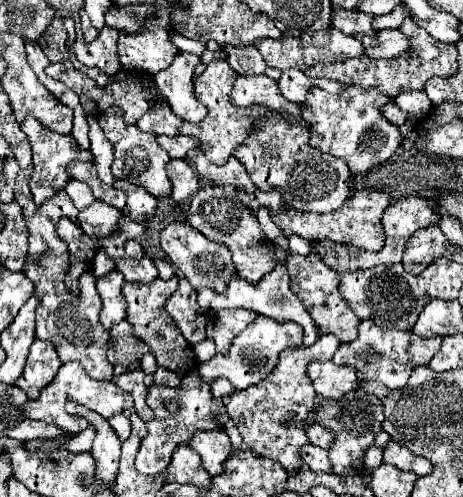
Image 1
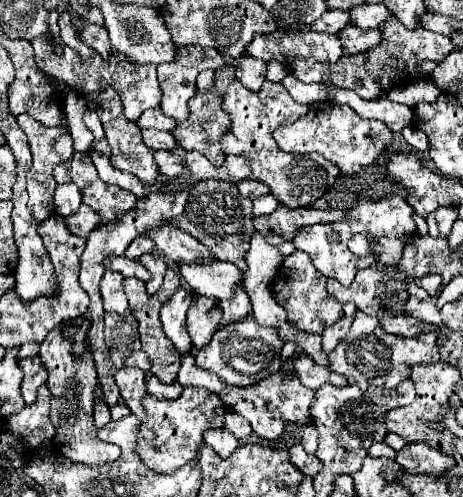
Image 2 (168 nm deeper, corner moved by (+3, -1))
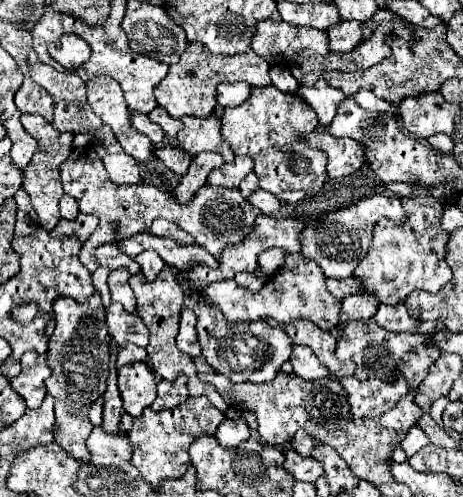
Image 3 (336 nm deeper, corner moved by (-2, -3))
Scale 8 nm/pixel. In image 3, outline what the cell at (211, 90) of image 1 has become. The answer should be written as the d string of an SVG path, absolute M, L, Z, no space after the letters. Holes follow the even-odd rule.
M214 113L204 119L184 117L182 123L184 129L176 135L176 139L184 151L188 151L190 155L198 155L202 151L214 151L220 153L226 159L226 163L234 161L232 149L220 135L220 119Z

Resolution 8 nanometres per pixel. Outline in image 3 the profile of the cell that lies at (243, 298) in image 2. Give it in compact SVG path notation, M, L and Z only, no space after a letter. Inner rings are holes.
M236 273L234 279L240 287L246 287L250 291L260 291L264 285L264 279L260 279L256 273Z

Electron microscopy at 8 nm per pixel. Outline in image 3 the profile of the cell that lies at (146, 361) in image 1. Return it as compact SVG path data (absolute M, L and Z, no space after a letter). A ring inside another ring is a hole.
M128 343L128 345L124 345L124 347L118 349L118 361L116 361L116 365L122 367L122 365L134 363L134 361L146 361L146 357L148 357L146 349L140 349L140 347Z

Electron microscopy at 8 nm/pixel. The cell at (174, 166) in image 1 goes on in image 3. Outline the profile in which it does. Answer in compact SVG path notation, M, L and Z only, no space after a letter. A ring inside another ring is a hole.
M160 147L160 149L156 149L156 155L162 159L162 163L170 171L174 171L178 175L184 175L188 171L190 161L192 161L192 157L178 147Z

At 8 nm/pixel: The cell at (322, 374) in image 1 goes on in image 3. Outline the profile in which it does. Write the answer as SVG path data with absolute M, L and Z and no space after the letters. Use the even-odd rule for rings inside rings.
M294 345L292 355L290 355L290 363L294 367L294 373L302 379L316 381L316 379L324 379L330 375L328 369L316 359L312 349L304 347L304 345Z

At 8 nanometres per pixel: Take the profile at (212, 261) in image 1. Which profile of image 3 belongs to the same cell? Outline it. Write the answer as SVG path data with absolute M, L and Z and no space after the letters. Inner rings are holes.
M156 219L150 227L150 233L152 235L158 235L158 237L170 237L178 243L192 243L192 239L186 239L186 231L180 231L178 225L166 221L166 219Z

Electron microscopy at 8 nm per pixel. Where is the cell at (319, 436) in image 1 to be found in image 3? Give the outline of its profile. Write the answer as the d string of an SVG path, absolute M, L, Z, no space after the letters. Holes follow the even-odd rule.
M296 431L296 435L292 437L290 445L292 445L292 449L296 453L300 453L302 457L308 457L310 451L312 451L312 447L316 445L316 439L312 439L306 431Z

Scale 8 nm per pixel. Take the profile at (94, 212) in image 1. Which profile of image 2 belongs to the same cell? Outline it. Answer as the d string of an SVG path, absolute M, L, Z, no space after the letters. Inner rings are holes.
M81 205L77 213L73 213L65 219L65 223L67 223L67 229L79 237L87 237L93 229L97 229L101 225L99 213L95 213L87 205Z

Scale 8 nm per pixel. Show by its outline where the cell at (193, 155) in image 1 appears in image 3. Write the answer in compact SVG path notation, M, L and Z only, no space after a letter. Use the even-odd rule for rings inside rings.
M236 157L234 163L230 165L222 165L220 169L214 169L208 177L210 185L220 185L220 187L228 187L234 189L240 185L240 181L254 169L254 161L248 157Z

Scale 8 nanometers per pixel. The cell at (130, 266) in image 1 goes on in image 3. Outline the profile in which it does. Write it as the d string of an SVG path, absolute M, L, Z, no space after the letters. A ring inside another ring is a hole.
M104 243L104 245L96 247L94 257L96 257L98 265L108 267L110 271L120 269L120 267L128 267L130 273L138 273L138 271L140 271L140 267L134 263L134 259L128 257L128 255L124 255L124 253L118 249L116 243Z

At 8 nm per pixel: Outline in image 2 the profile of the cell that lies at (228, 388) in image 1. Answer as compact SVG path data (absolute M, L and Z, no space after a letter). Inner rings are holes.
M185 353L181 357L181 369L179 369L177 381L183 387L187 387L187 385L205 387L211 393L219 395L219 399L231 411L239 413L241 417L245 417L251 423L253 433L257 433L261 439L267 439L267 441L279 439L281 433L285 431L285 423L307 423L309 421L309 405L311 405L313 395L315 395L315 391L303 387L297 377L283 379L281 373L273 373L271 377L267 377L267 379L251 385L251 387L233 387L233 385L227 385L215 373L199 369L199 365L195 365L195 357L191 353ZM267 401L269 401L269 411L267 411Z

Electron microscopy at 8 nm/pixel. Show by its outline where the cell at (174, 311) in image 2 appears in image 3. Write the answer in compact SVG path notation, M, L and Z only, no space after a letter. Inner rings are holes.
M182 309L180 333L176 337L176 347L190 357L198 357L202 353L200 343L198 343L198 335L196 335L196 315L192 309Z

